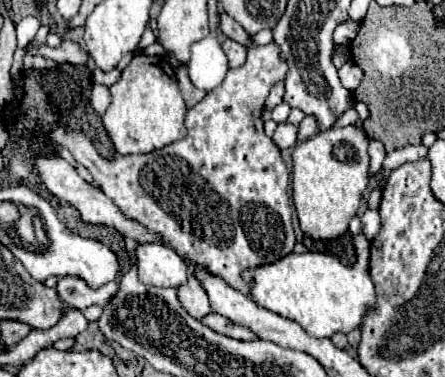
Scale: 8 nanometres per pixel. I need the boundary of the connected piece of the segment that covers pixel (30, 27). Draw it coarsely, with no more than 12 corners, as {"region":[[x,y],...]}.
{"region":[[28,16],[16,25],[17,46],[24,48],[36,35],[40,21]]}

